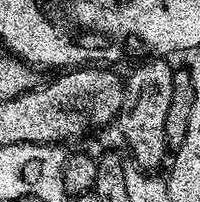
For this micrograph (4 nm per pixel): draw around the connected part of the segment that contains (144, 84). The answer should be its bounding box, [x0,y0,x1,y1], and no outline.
[119,56,174,172]

